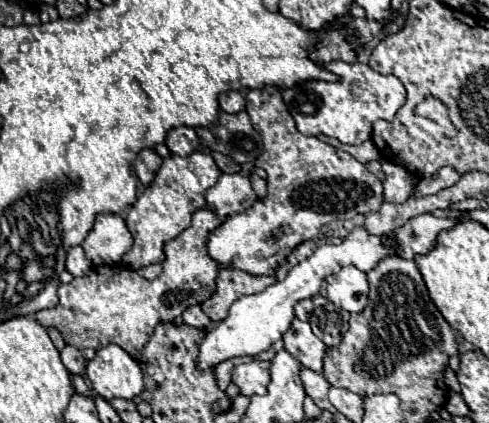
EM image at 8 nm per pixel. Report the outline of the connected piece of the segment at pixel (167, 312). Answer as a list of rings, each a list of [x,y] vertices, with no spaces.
[[[202,208],[194,214],[190,228],[186,228],[178,238],[170,240],[164,246],[166,260],[162,274],[156,280],[144,280],[136,270],[130,270],[122,264],[116,266],[98,266],[92,274],[92,262],[86,258],[82,246],[74,246],[66,258],[66,270],[74,278],[70,284],[60,284],[58,288],[58,306],[40,310],[36,320],[42,326],[54,326],[62,332],[66,344],[84,348],[106,348],[108,344],[118,344],[122,350],[130,354],[130,358],[138,360],[146,342],[150,340],[154,328],[158,324],[168,324],[176,316],[180,316],[190,306],[200,306],[216,292],[218,278],[218,262],[208,254],[208,238],[220,228],[224,218],[216,212]]]

